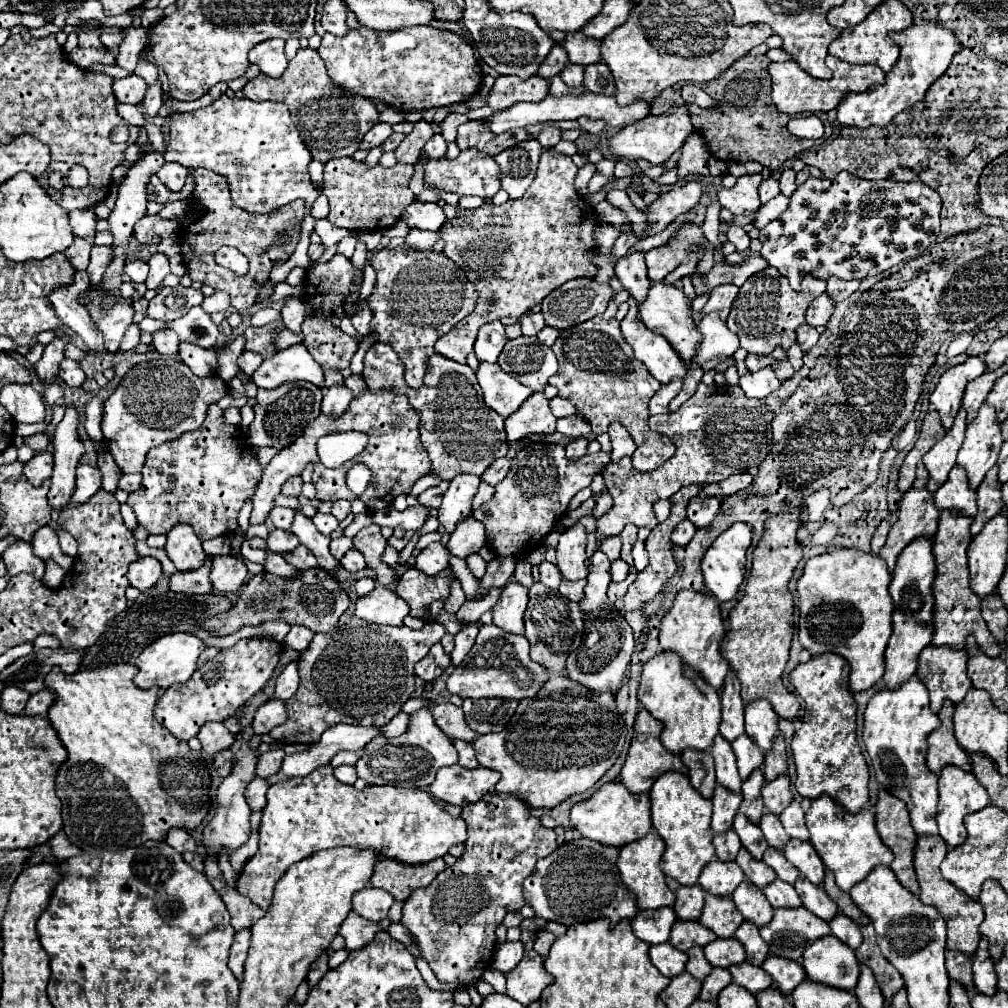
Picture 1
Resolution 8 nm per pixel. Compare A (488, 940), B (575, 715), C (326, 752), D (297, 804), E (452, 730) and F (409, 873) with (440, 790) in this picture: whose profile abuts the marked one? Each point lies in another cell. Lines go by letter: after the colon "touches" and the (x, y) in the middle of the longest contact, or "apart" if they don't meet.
A: touches (479, 799)
B: touches (493, 770)
C: apart
D: touches (432, 797)
E: apart
F: apart

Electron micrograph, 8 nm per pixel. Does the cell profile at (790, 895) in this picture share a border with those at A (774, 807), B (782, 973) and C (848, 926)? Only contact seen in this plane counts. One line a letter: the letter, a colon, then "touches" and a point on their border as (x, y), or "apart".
A: apart
B: apart
C: apart

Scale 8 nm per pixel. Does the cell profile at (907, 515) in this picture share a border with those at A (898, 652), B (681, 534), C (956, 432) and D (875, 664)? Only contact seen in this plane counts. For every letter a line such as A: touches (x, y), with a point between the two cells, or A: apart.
A: touches (906, 547)
B: apart
C: touches (928, 477)
D: touches (885, 564)

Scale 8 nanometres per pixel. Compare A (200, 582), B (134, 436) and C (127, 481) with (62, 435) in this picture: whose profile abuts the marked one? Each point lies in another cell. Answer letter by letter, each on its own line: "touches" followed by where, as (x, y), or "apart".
A: apart
B: apart
C: apart

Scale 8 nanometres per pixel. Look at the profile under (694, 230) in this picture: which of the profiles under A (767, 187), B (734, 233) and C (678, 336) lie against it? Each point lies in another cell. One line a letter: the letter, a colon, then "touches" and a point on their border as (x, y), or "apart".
A: apart
B: apart
C: touches (656, 279)

